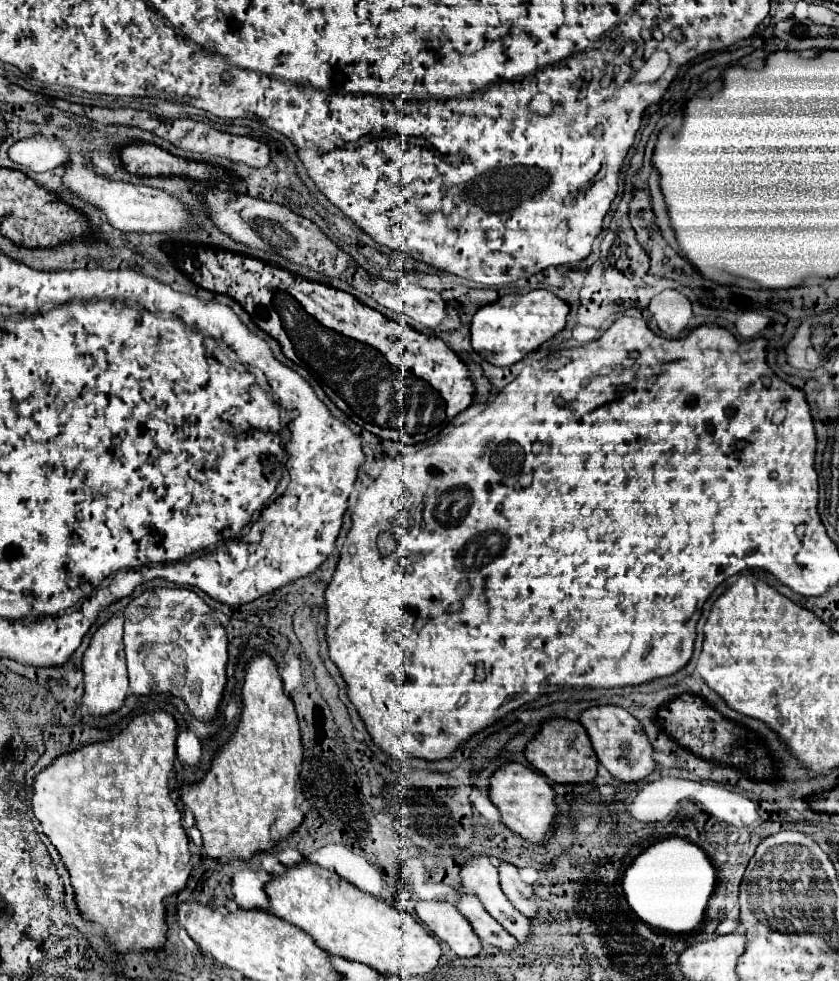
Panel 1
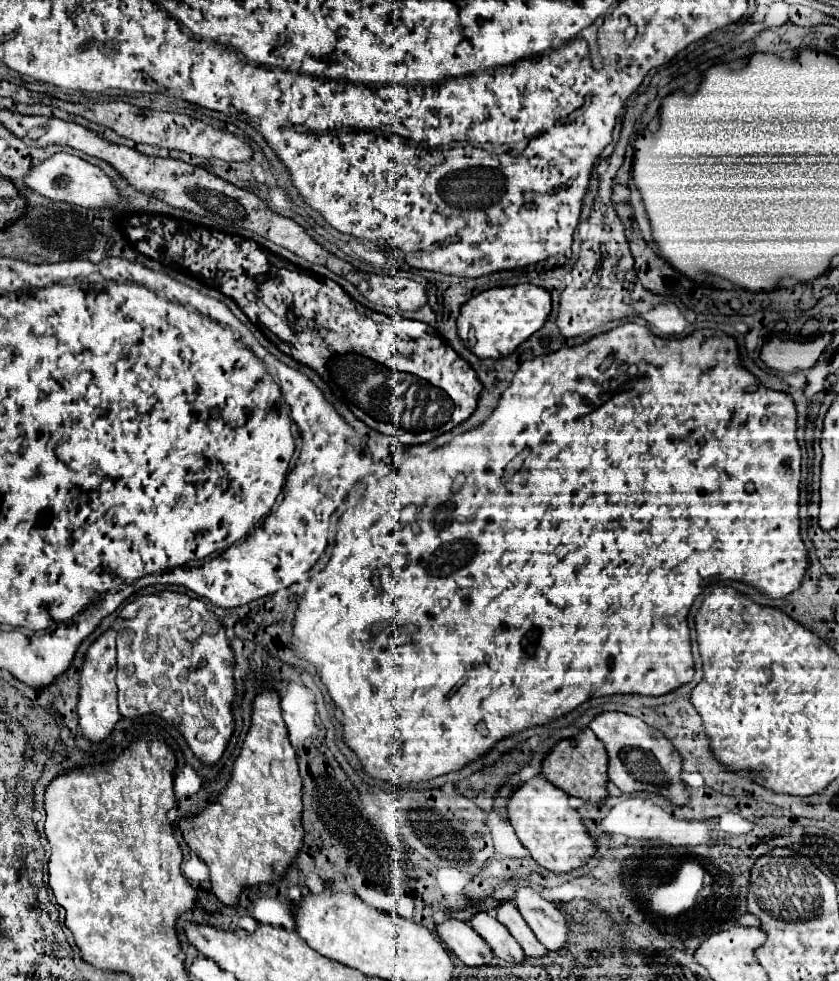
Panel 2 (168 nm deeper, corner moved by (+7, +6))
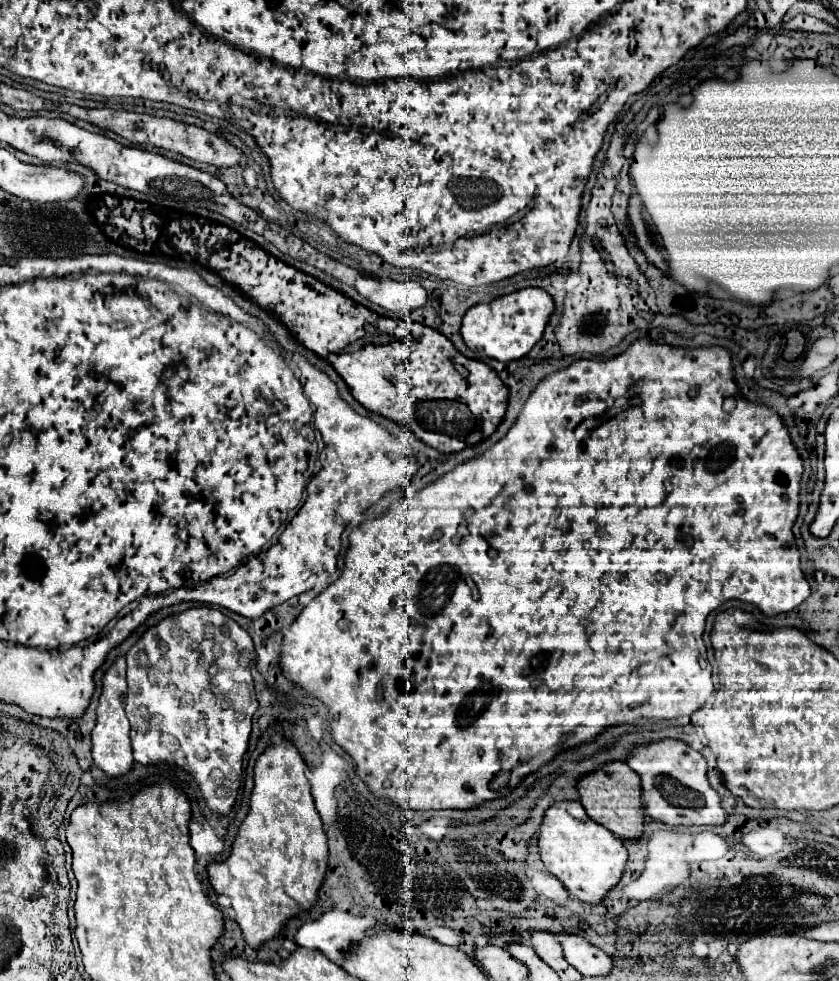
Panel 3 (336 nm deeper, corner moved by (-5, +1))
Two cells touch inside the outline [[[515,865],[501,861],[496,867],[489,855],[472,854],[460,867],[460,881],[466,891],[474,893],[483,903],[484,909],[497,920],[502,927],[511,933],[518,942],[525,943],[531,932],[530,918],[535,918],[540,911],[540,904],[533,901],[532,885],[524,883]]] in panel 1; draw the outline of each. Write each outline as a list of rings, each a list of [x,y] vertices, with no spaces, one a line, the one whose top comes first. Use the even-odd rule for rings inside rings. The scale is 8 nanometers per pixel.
[[[474,853],[469,856],[460,867],[459,876],[463,884],[462,887],[479,898],[487,913],[497,920],[508,933],[511,933],[511,936],[515,937],[518,942],[525,943],[531,932],[530,920],[515,909],[511,902],[507,900],[507,897],[505,897],[500,887],[497,867],[491,863],[489,855]]]
[[[501,861],[497,870],[500,887],[507,900],[523,913],[523,916],[527,916],[528,919],[535,918],[540,911],[540,904],[533,901],[532,885],[522,881],[519,869],[511,863]]]

